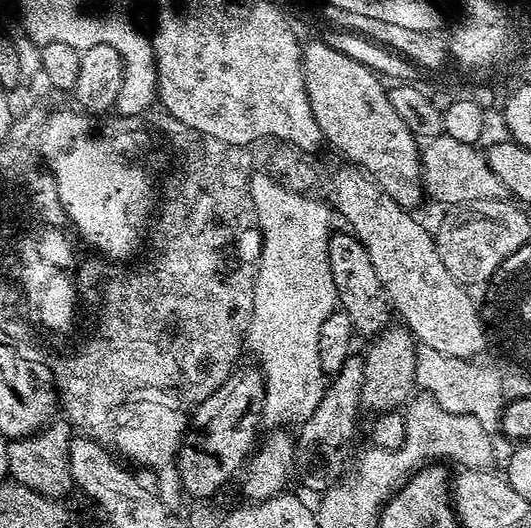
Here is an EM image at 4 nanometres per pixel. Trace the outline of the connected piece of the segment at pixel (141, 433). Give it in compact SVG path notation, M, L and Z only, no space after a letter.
M141 403L138 407L132 407L130 406L124 412L125 420L122 421L121 428L113 435L118 449L127 458L157 471L157 479L161 482L159 491L162 496L178 494L182 488L175 460L187 430L187 415L176 411L173 407L168 407L165 403Z

